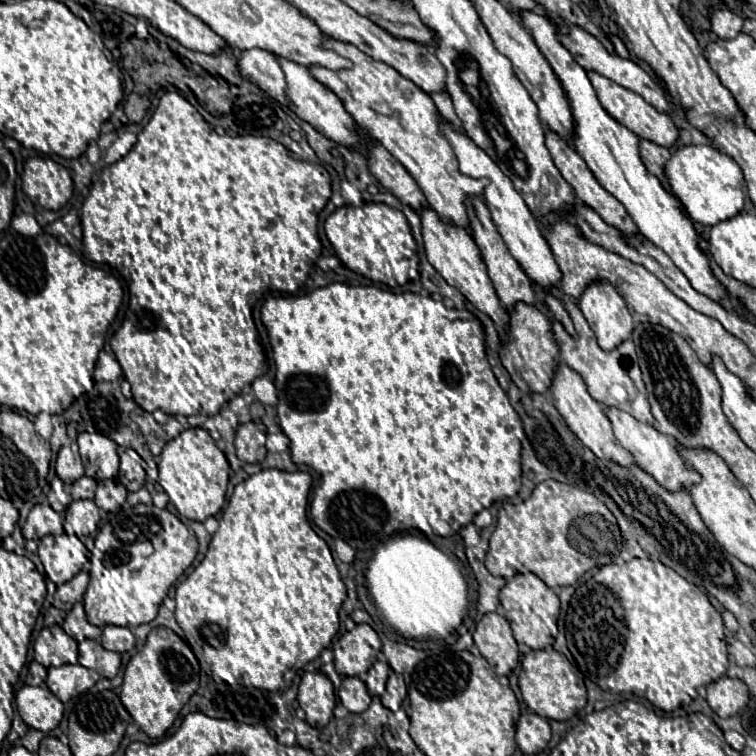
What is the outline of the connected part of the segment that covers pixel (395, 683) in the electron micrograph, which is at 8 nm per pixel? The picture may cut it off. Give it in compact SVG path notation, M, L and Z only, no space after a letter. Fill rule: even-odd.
M391 671L389 681L387 681L387 691L385 691L385 695L381 697L381 703L383 703L387 709L397 711L406 697L407 686L404 682L403 676Z

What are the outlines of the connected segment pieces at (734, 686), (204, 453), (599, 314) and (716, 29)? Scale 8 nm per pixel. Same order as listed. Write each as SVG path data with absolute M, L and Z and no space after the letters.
M725 675L707 687L707 703L719 717L733 717L749 703L747 685Z
M191 427L165 445L159 461L157 483L165 489L179 515L191 521L205 521L207 517L215 517L225 503L229 463L205 429Z
M591 283L581 295L579 309L603 351L613 351L631 339L633 319L623 297L609 283Z
M715 11L711 15L711 27L713 27L713 33L719 37L719 39L735 39L739 33L741 33L741 27L743 27L743 19L731 11Z

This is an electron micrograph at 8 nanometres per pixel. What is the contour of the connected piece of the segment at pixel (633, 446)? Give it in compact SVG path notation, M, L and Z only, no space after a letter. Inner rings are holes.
M607 407L605 413L607 413L609 421L613 423L613 431L615 431L615 437L619 439L619 443L635 455L635 461L639 463L639 467L645 473L649 473L661 487L665 487L667 491L679 491L679 489L689 491L693 485L697 485L701 481L701 475L685 463L685 459L681 457L681 453L677 451L673 441L669 441L665 435L661 435L653 425L639 423L635 417L631 417L625 411L619 411L615 407Z

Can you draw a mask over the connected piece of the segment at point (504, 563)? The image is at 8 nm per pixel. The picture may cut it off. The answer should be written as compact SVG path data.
M547 479L535 487L531 497L523 501L521 505L505 503L499 509L499 523L495 533L489 541L487 551L487 569L491 575L501 577L513 577L518 573L533 573L551 589L565 587L577 583L577 579L587 573L593 567L601 567L613 561L621 553L621 531L617 525L615 515L605 507L603 501L599 501L593 493L581 491L573 485L565 485L553 479Z

